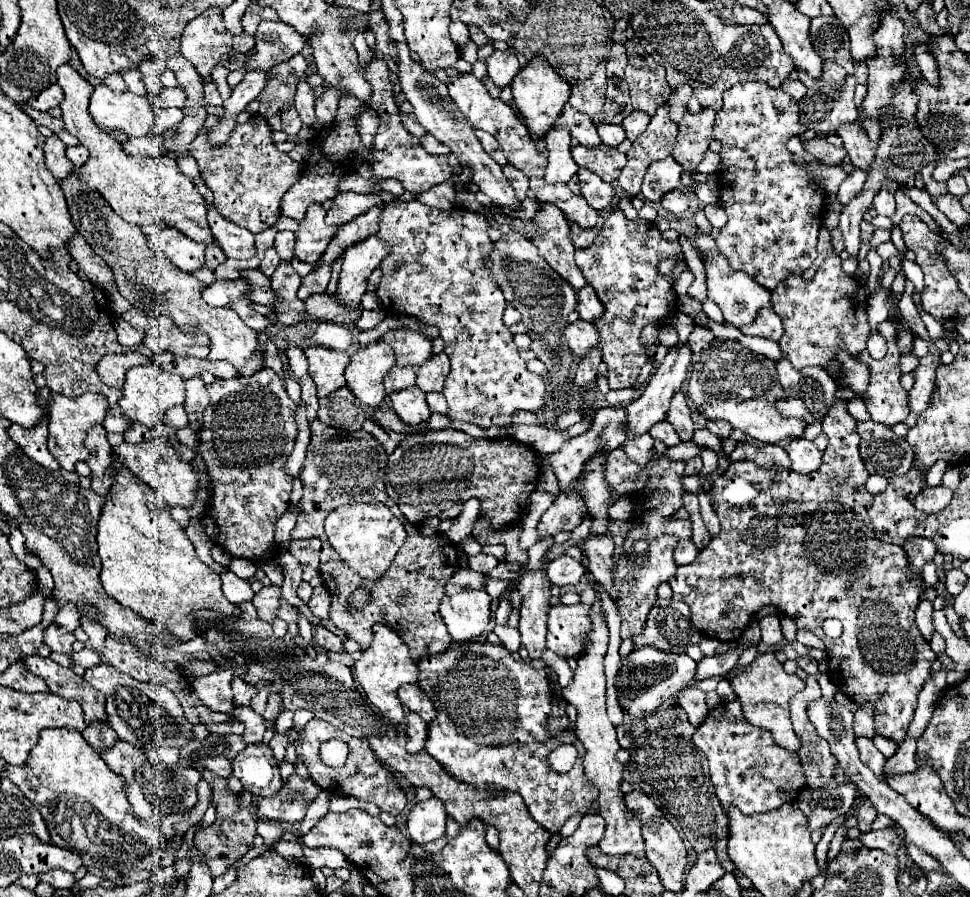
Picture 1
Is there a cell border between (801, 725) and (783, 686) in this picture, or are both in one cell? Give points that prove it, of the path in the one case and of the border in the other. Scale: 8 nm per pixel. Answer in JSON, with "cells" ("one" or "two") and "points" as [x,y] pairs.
{"cells":"two","points":[[797,751],[799,751],[801,743],[797,738],[796,732],[793,730],[789,702],[793,699],[793,696],[805,690],[806,684],[804,679]]}

